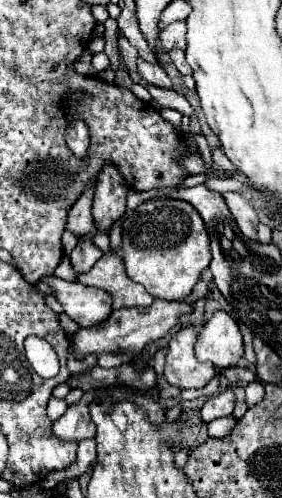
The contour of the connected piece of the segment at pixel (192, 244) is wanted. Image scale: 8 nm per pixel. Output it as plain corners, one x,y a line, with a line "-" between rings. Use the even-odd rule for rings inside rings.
149,200
123,218
121,256
127,276
145,286
153,298
183,300
211,262
209,236
199,212
179,200

